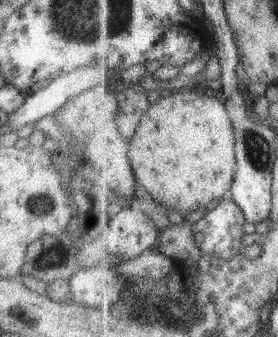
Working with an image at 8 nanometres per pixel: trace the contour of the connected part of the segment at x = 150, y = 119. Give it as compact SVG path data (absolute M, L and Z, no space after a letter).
M199 88L164 93L162 99L150 106L144 116L135 138L131 141L129 156L141 189L148 191L158 204L168 209L174 208L183 215L206 209L212 201L221 201L234 185L239 170L235 123L226 102L200 91Z

